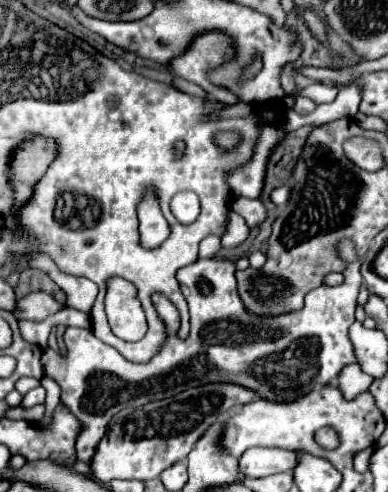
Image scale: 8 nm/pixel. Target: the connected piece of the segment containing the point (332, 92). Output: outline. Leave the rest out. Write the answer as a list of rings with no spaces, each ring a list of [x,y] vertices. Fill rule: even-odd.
[[[310,84],[308,88],[304,88],[304,90],[300,90],[292,96],[298,96],[298,94],[312,98],[316,104],[322,104],[322,102],[334,102],[334,98],[338,94],[338,88],[336,86],[326,86],[326,84]]]

